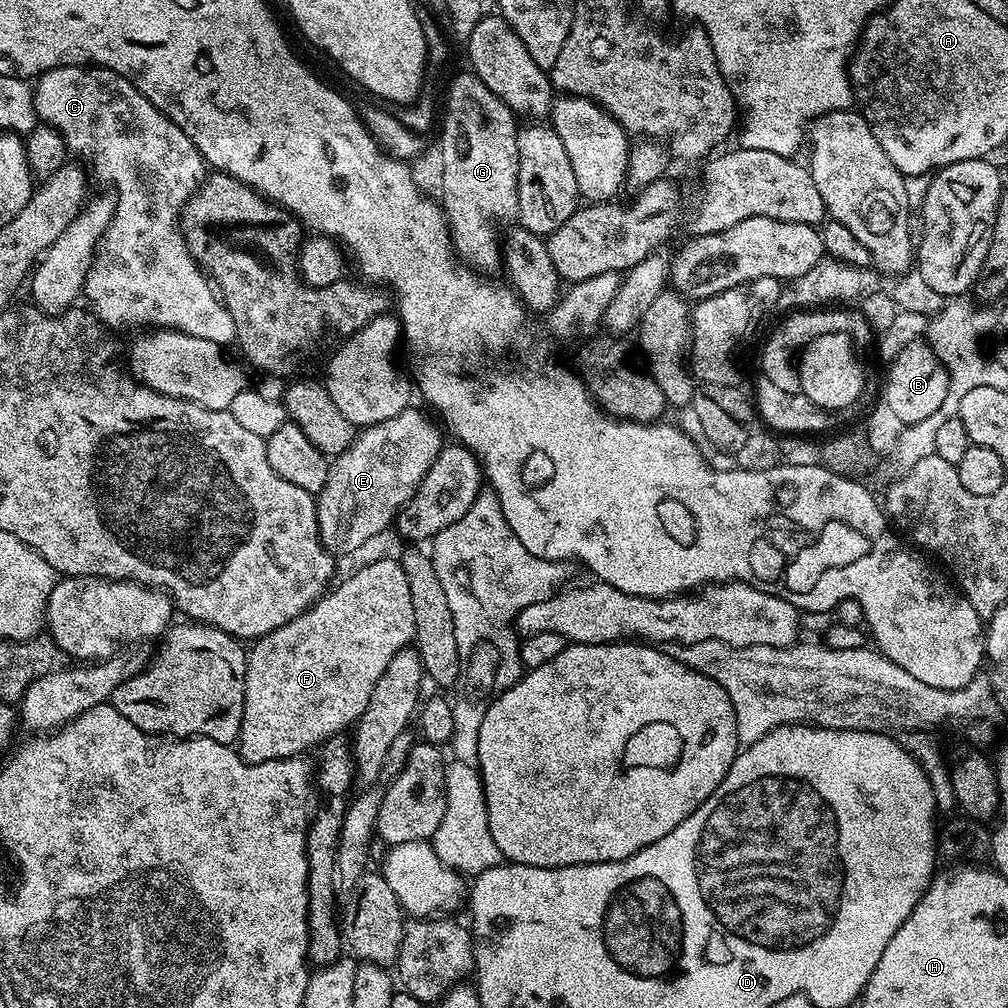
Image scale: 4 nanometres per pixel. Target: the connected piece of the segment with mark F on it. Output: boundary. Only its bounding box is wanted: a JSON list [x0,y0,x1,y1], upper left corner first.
[238,559,416,764]

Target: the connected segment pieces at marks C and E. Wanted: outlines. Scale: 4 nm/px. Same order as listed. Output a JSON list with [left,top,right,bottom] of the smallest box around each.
[[34,68,236,346],[314,406,442,554]]

